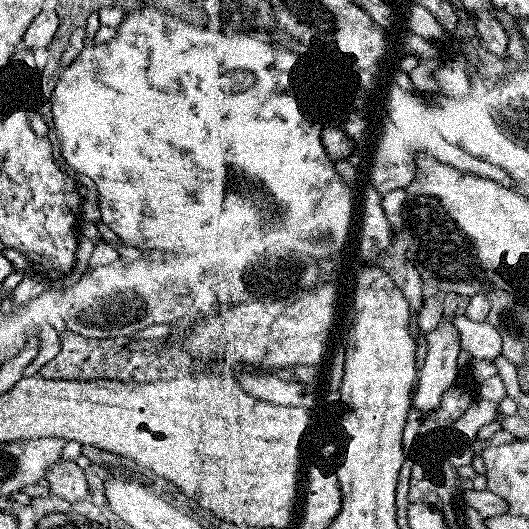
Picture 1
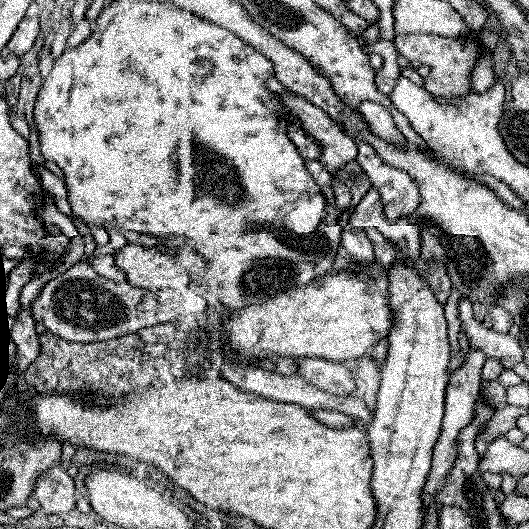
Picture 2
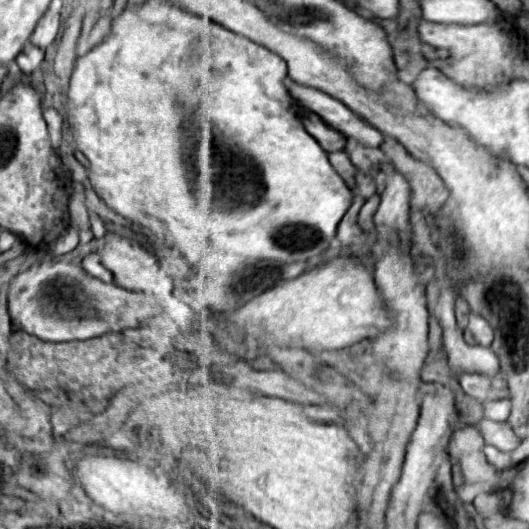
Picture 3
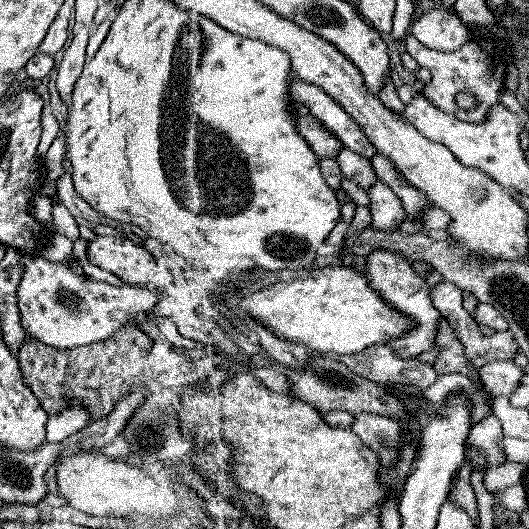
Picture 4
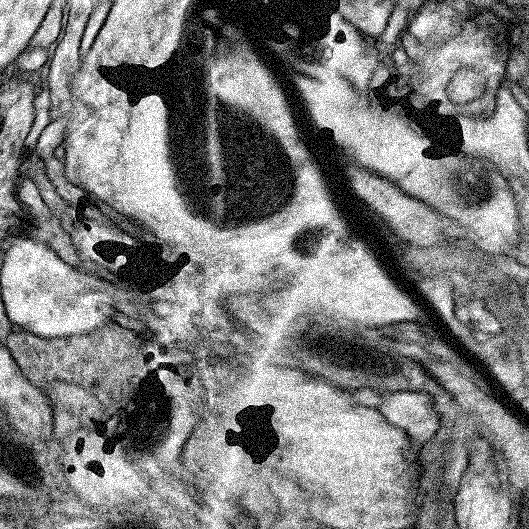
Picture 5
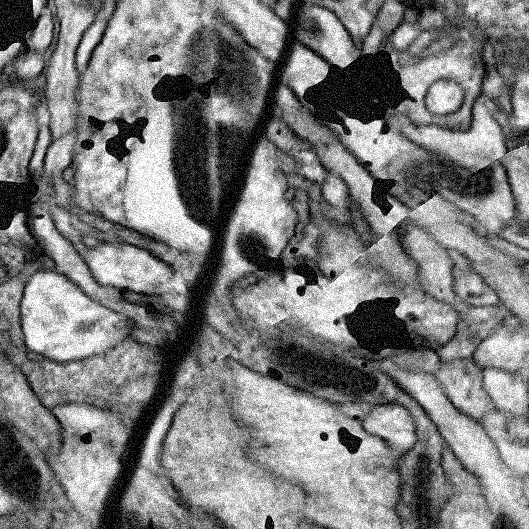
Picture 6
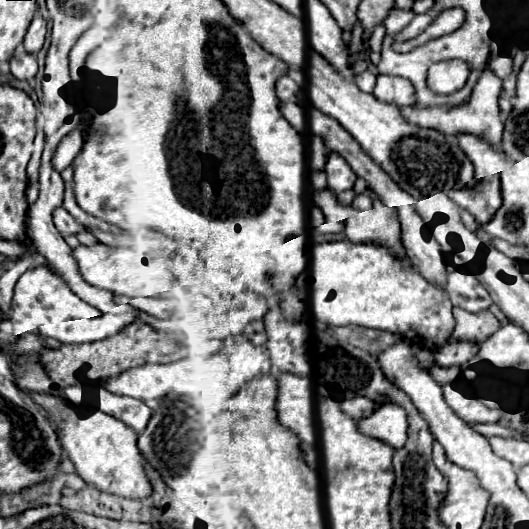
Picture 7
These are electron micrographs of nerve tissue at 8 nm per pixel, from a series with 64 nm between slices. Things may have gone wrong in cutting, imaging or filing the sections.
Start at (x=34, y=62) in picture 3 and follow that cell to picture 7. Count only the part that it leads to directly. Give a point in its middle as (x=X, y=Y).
(x=23, y=66)

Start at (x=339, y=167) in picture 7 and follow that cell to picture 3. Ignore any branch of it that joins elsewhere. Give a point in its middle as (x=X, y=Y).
(x=394, y=209)

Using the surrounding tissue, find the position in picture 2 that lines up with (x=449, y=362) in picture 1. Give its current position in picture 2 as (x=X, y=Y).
(x=476, y=372)

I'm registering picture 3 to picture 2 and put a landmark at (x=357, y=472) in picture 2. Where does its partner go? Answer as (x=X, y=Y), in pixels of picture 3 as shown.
(x=333, y=470)

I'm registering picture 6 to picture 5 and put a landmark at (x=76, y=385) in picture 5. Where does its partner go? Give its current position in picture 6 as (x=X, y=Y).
(x=88, y=408)

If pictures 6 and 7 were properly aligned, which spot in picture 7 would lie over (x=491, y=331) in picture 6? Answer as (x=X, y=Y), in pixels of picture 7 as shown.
(x=488, y=339)

